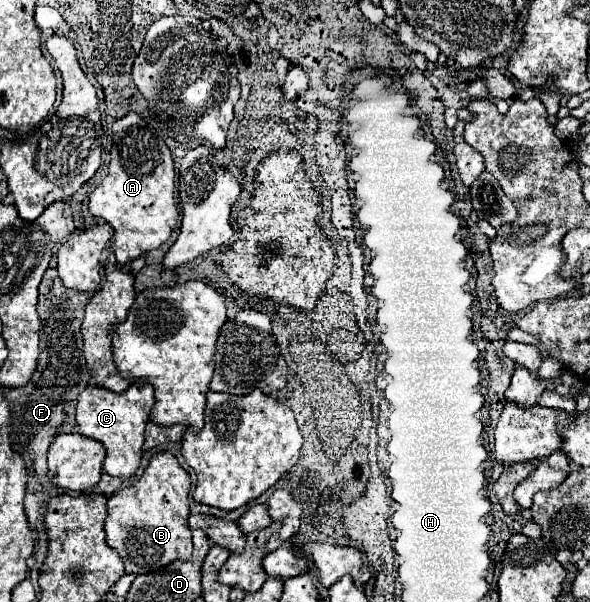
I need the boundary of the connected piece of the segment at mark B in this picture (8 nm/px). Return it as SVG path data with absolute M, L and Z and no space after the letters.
M174 454L152 456L142 478L108 498L106 506L106 544L118 550L126 564L126 574L148 574L174 560L190 560L192 530L188 528L190 474L178 464Z

